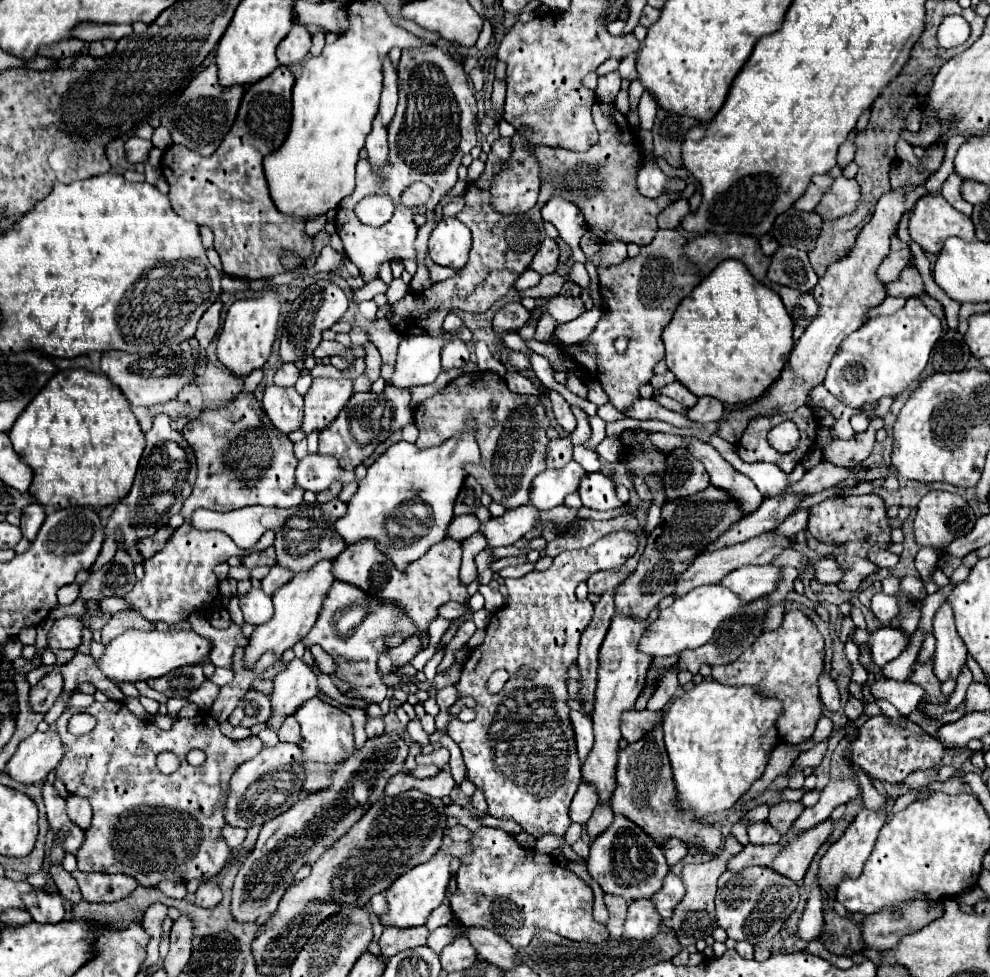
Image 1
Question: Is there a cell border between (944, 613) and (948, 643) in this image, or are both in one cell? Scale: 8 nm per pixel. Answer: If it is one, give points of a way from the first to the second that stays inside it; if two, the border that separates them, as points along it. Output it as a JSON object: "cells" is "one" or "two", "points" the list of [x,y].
{"cells":"one","points":[[939,628]]}

